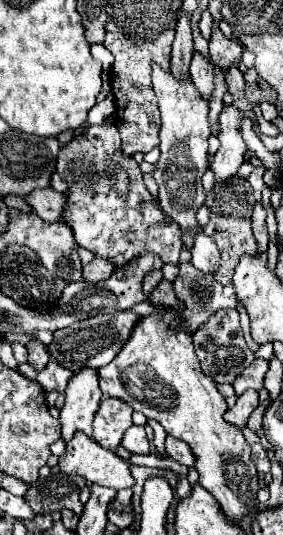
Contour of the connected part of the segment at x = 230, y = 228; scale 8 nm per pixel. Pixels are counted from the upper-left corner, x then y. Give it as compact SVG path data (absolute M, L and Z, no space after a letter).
M234 176L230 180L226 180L226 184L216 184L214 192L206 196L204 202L210 210L212 210L212 218L210 222L204 226L204 232L216 242L222 260L220 260L220 268L216 270L214 278L220 284L228 284L232 280L234 268L240 262L240 256L250 254L256 256L256 240L250 228L250 216L252 216L252 208L254 208L254 196L252 196L252 186L246 182L246 178Z

